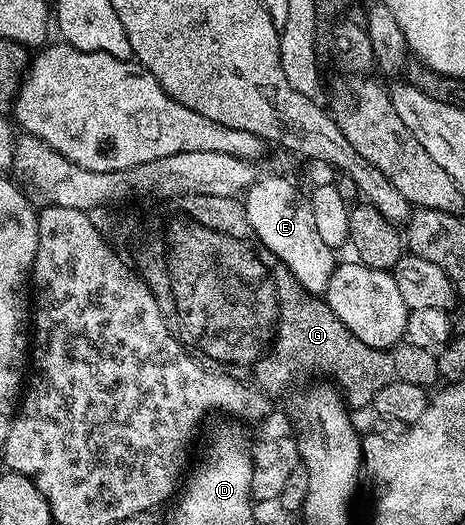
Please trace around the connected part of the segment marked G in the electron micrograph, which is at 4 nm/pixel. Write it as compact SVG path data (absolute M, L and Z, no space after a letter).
M295 279L292 286L283 293L274 340L263 356L252 364L251 378L257 388L269 396L276 397L276 394L284 392L291 385L292 377L302 377L316 372L330 375L335 379L345 404L352 409L364 406L367 408L373 404L376 391L388 383L406 382L430 387L430 384L439 380L438 358L433 350L416 347L407 341L398 342L386 349L369 347L347 330L321 296L310 294Z

